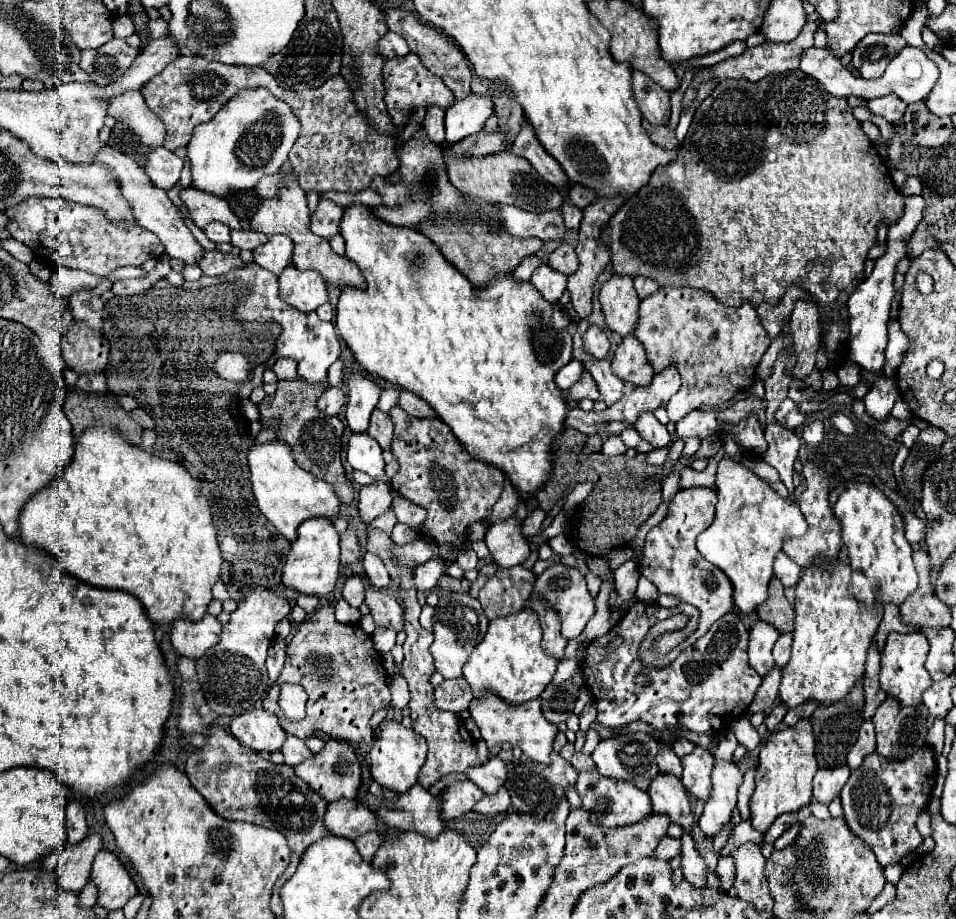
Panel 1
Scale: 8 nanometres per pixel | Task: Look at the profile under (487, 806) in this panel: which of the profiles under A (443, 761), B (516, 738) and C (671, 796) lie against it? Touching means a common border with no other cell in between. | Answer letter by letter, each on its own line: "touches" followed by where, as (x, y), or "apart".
A: apart
B: apart
C: apart

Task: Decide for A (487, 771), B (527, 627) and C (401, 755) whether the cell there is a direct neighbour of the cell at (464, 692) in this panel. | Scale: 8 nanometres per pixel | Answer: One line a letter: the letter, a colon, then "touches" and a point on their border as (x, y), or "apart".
A: apart
B: touches (470, 686)
C: apart

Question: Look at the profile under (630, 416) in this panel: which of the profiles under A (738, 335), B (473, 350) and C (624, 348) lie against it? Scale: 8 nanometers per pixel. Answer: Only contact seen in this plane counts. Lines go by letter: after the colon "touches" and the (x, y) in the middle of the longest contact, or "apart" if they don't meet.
A: touches (680, 379)
B: touches (567, 415)
C: touches (646, 385)

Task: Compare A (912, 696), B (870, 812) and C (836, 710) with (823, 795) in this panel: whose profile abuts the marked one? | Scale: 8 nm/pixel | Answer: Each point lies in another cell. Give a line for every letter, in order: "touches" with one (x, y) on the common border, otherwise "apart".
A: apart
B: touches (844, 784)
C: touches (831, 768)

